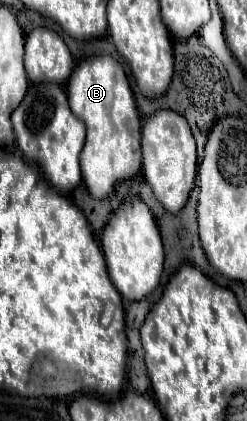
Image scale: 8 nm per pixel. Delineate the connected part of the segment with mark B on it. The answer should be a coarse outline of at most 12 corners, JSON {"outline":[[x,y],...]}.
{"outline":[[116,59],[80,63],[66,91],[104,199],[142,165],[140,115]]}

